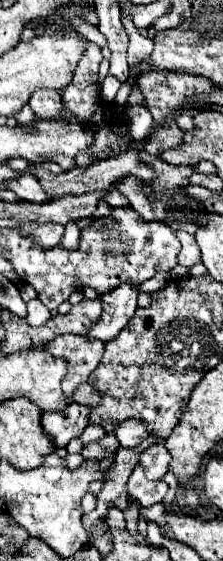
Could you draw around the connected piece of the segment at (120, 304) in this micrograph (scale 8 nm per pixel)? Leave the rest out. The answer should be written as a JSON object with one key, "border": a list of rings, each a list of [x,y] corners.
{"border":[[[121,285],[101,295],[101,301],[103,301],[101,319],[87,331],[85,337],[97,339],[103,343],[113,341],[133,317],[137,309],[137,297],[139,297],[139,291],[137,287],[131,287],[131,285]]]}

